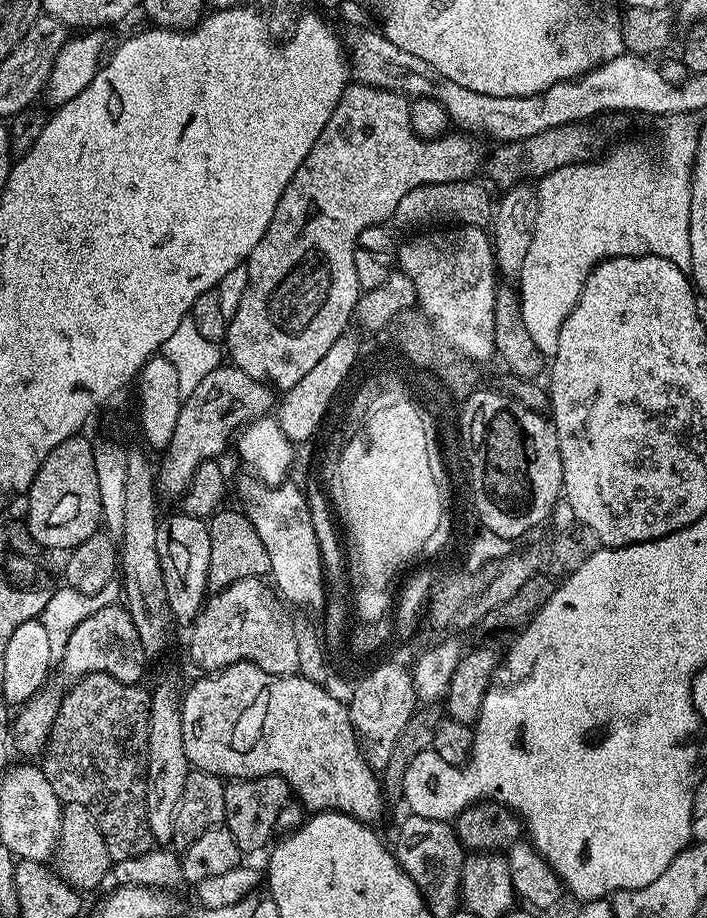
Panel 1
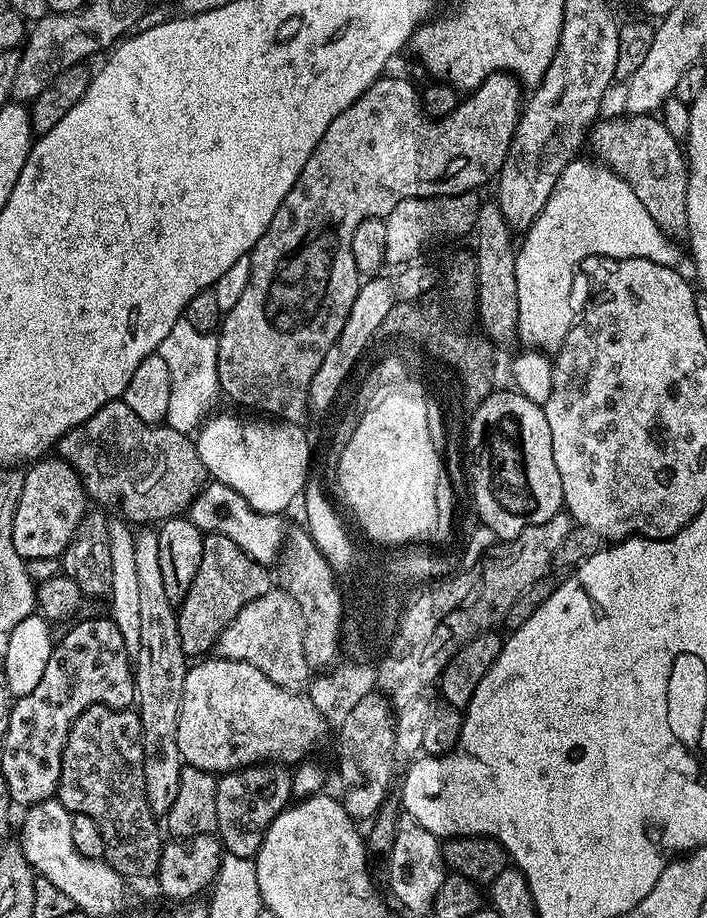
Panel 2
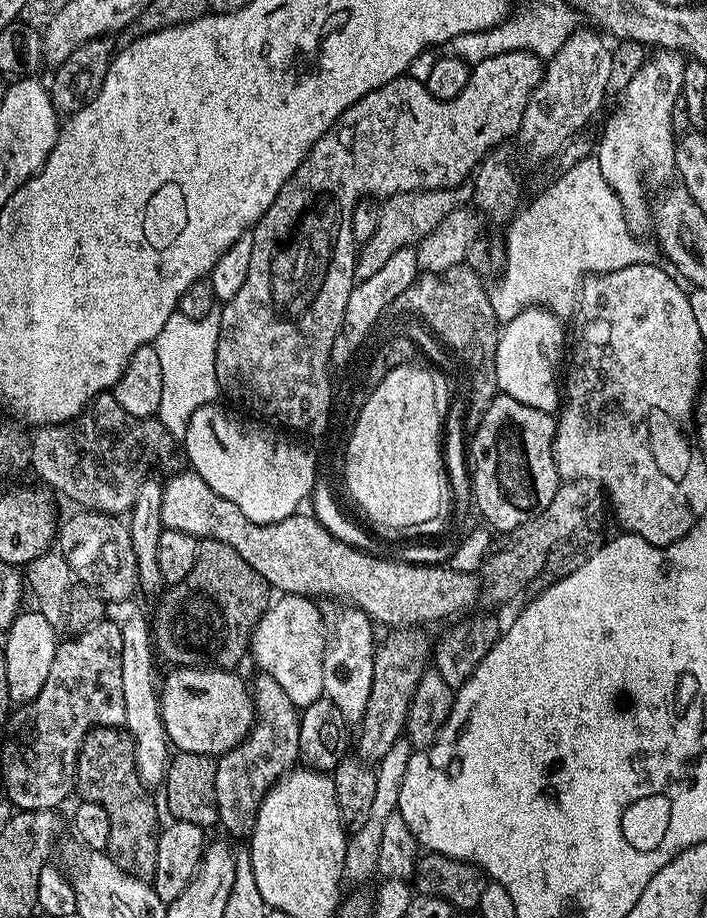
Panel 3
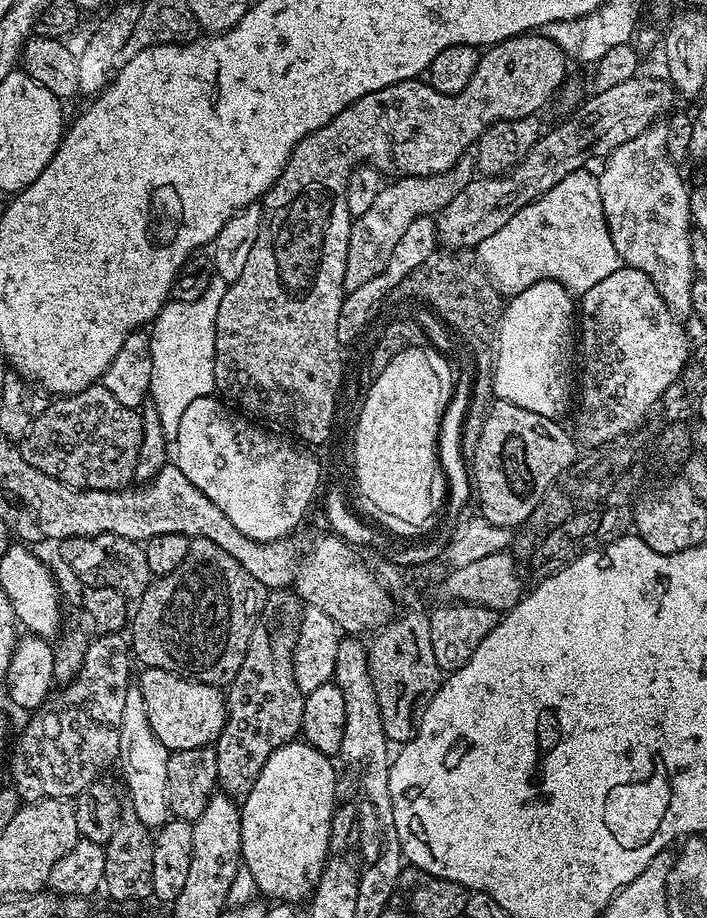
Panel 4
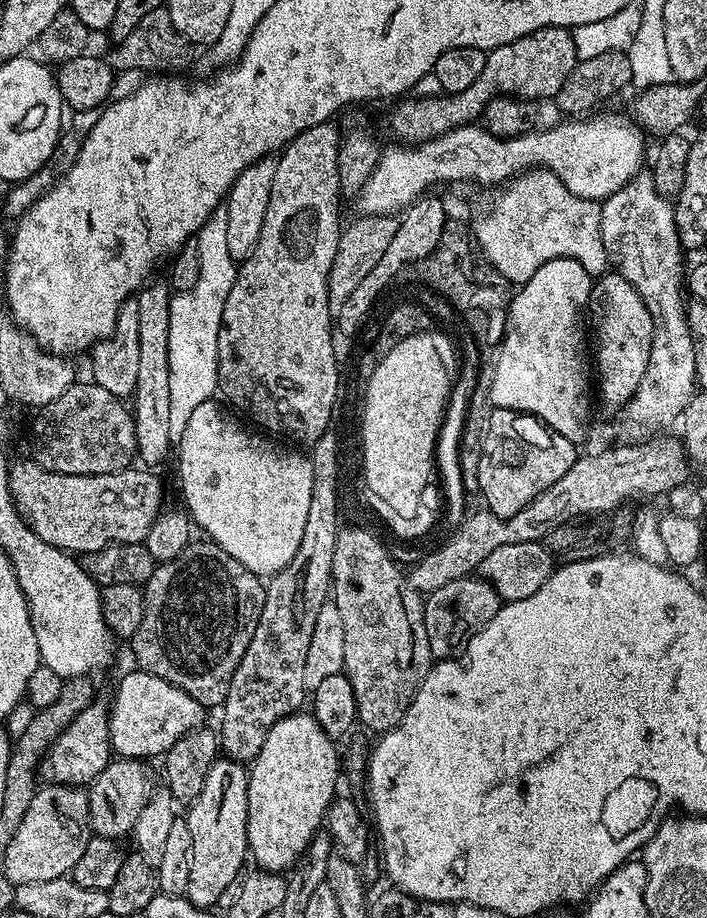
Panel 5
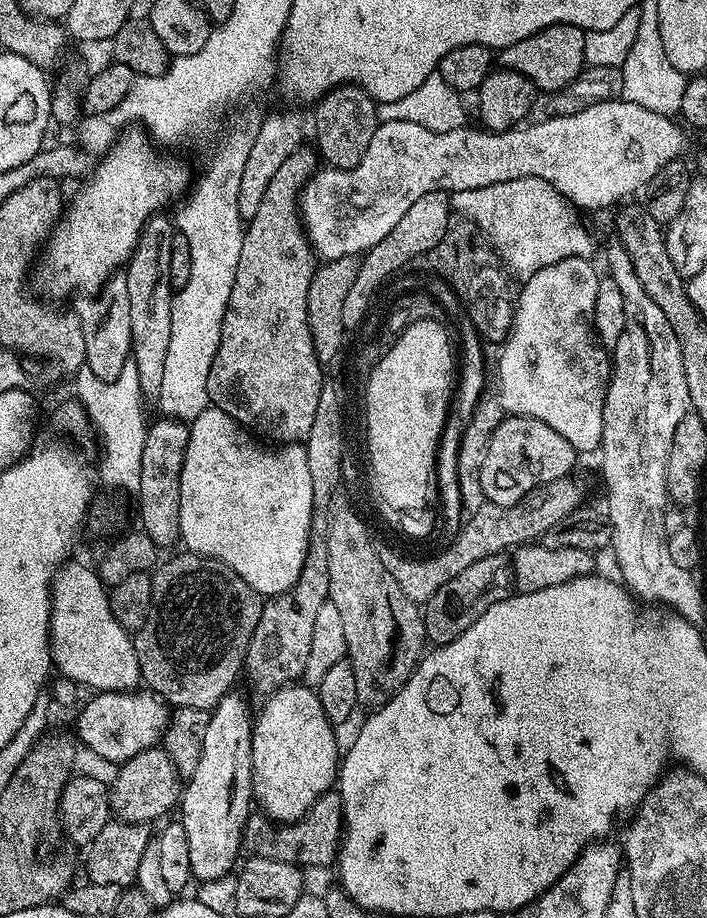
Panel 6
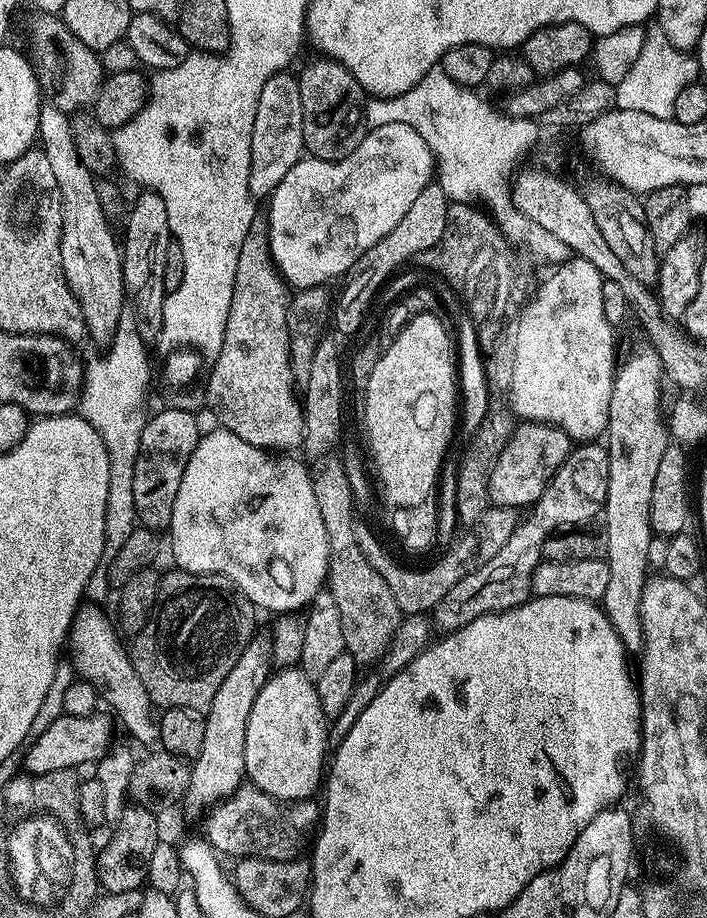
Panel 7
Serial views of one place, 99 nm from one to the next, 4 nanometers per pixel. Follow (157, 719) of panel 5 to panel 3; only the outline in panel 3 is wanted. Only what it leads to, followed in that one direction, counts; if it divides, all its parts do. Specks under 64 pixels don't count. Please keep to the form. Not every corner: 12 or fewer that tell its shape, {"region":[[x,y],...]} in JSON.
{"region":[[223,668],[171,669],[160,721],[173,749],[219,758],[256,723]]}

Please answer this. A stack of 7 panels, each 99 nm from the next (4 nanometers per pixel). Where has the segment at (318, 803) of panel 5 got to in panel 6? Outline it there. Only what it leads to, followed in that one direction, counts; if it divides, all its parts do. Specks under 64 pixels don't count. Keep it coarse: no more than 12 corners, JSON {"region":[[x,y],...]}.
{"region":[[303,683],[252,726],[252,794],[300,820],[337,783],[334,725]]}

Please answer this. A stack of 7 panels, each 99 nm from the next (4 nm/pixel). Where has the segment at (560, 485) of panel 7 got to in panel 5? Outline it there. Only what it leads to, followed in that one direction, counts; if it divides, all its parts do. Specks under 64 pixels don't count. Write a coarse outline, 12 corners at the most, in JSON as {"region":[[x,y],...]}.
{"region":[[476,574],[427,593],[433,657],[463,652],[502,601]]}

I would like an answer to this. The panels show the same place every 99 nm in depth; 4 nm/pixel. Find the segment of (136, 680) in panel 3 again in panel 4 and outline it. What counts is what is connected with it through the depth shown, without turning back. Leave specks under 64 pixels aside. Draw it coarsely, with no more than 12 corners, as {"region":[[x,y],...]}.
{"region":[[139,687],[122,710],[118,765],[131,815],[149,830],[172,816],[169,750],[150,730]]}

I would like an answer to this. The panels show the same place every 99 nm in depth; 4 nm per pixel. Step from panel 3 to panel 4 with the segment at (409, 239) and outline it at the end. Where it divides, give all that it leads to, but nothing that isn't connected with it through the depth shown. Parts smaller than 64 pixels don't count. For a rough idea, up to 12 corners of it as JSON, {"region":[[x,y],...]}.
{"region":[[477,172],[442,174],[385,183],[352,221],[345,293],[382,274],[414,218],[450,206]]}

